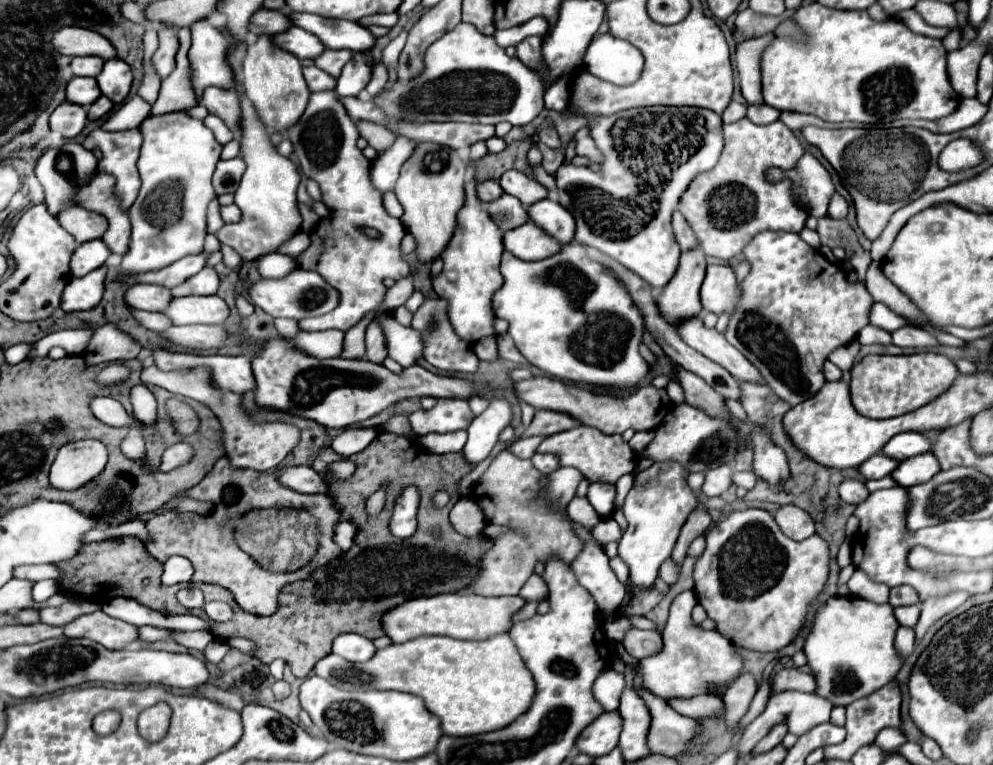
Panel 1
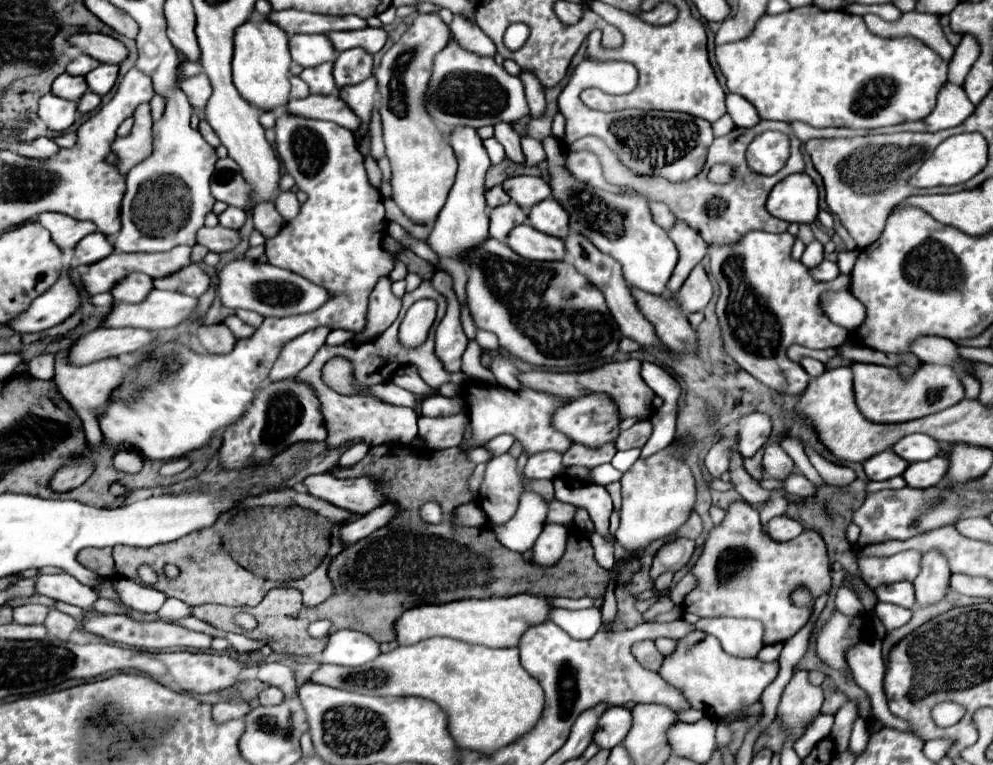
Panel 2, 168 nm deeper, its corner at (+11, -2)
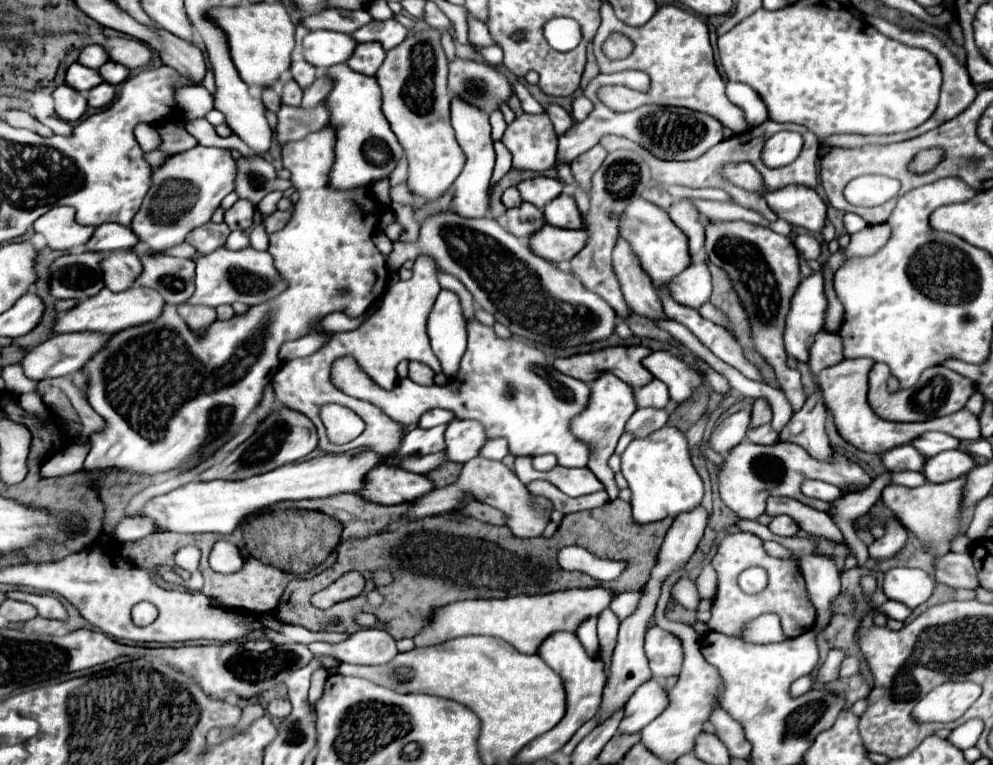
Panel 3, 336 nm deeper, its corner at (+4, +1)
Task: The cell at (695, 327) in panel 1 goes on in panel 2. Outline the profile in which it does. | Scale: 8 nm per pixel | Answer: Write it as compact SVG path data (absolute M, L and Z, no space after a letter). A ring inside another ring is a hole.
M631 288L639 312L653 324L657 338L675 352L697 352L697 336L675 300Z

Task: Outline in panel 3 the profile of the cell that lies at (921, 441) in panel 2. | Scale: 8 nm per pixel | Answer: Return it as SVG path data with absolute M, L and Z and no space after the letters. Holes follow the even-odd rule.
M928 431L920 437L916 437L912 441L912 445L916 449L920 449L920 453L924 453L924 457L932 457L932 455L938 455L942 451L948 451L948 449L958 449L960 441L948 433L940 433L940 431Z

